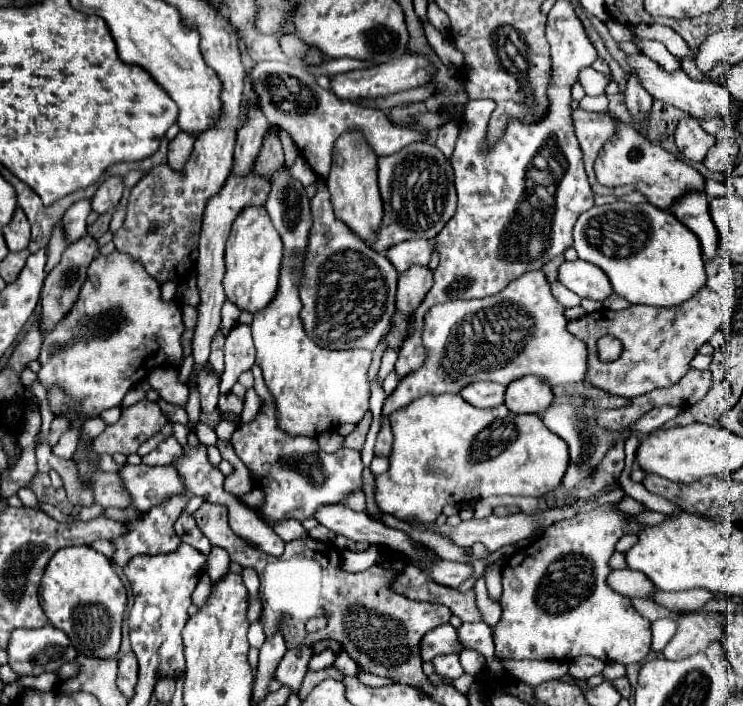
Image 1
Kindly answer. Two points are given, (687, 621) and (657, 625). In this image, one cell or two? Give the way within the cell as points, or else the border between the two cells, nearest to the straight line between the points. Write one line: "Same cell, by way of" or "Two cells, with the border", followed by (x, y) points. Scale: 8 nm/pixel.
Two cells, with the border (661, 652), (666, 647), (666, 644), (672, 639), (672, 636), (675, 634), (677, 628), (675, 619)

